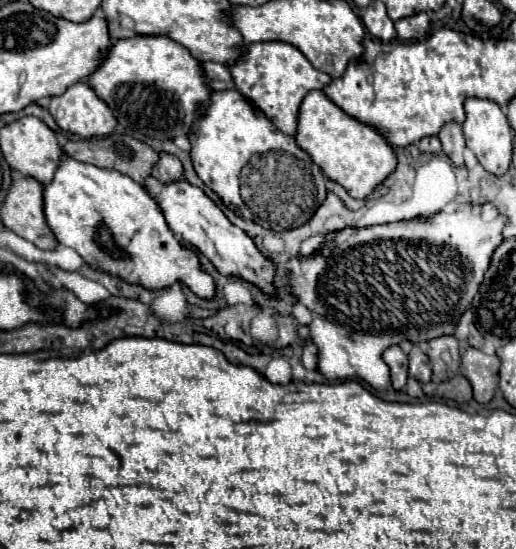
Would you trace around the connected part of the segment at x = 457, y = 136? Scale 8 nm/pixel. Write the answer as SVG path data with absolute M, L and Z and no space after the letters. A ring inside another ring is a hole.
M446 123L440 133L438 133L438 139L442 141L442 151L452 159L452 163L456 167L462 167L464 165L464 159L462 159L462 151L464 151L464 135L462 135L462 125L460 123Z

